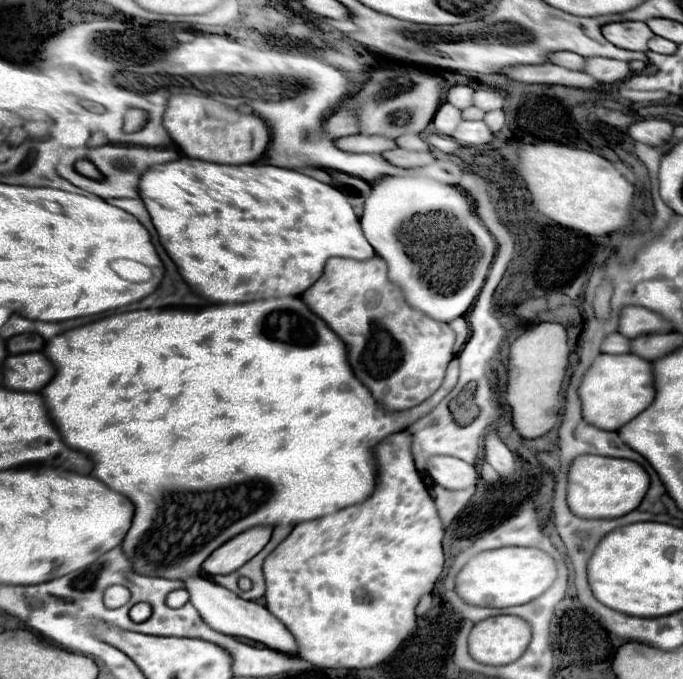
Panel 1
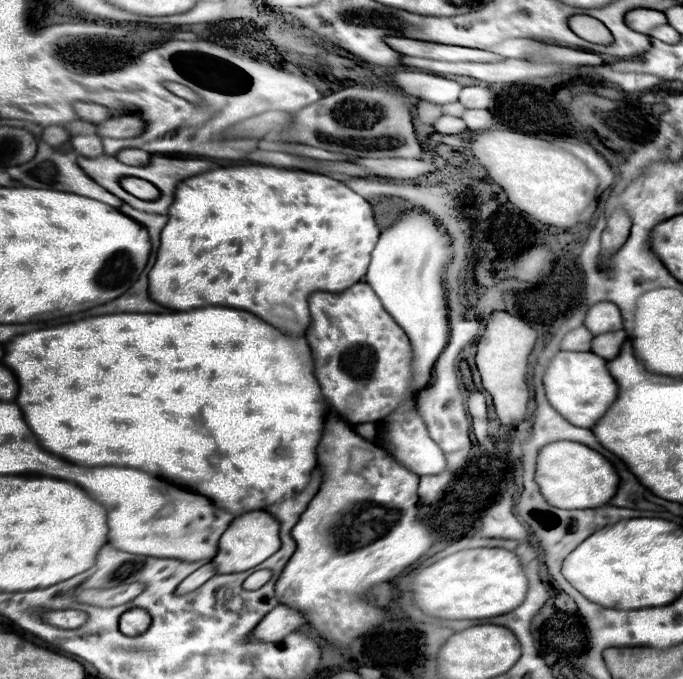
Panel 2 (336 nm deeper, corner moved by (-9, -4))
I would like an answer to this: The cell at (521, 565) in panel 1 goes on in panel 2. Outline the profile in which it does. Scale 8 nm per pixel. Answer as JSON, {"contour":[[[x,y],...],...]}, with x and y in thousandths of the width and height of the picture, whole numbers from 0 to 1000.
{"contour":[[[682,807],[618,837],[603,860],[606,890],[627,907],[650,913],[709,913],[750,901],[764,890],[773,851],[758,819],[741,807]]]}

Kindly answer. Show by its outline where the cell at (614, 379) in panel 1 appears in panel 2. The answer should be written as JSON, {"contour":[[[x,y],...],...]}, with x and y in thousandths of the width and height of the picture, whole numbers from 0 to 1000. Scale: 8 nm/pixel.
{"contour":[[[817,518],[802,533],[794,566],[805,598],[820,607],[820,613],[826,613],[835,624],[843,624],[849,630],[867,630],[873,619],[884,613],[893,595],[899,595],[905,580],[899,557],[887,542],[887,530],[873,524],[870,518]]]}

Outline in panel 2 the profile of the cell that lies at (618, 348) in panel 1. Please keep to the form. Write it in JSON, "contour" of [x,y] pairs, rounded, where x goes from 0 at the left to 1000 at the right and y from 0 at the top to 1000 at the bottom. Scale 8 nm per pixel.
{"contour":[[[849,480],[849,483],[840,483],[835,486],[823,504],[820,504],[820,515],[864,515],[864,504],[867,504],[867,492]]]}

